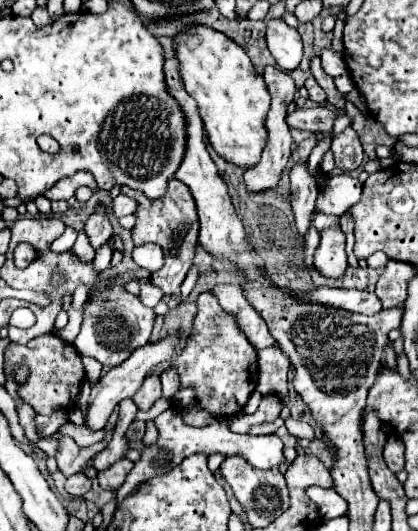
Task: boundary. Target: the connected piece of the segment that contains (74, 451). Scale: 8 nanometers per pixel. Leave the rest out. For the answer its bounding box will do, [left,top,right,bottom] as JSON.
[56,430,112,478]

